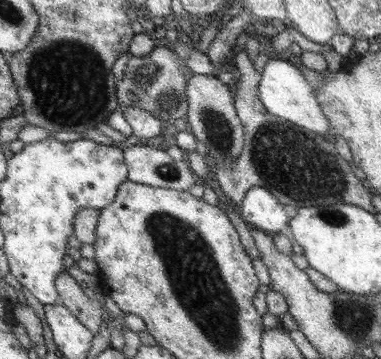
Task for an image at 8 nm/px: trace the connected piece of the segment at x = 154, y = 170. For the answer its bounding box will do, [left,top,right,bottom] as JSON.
[124,144,201,191]

